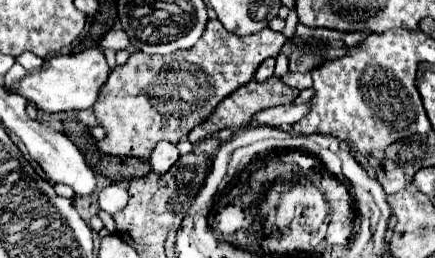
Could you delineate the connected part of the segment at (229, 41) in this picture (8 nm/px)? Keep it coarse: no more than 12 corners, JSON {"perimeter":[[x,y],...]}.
{"perimeter":[[210,19],[192,49],[132,53],[94,113],[98,149],[148,159],[278,57],[270,27]]}

